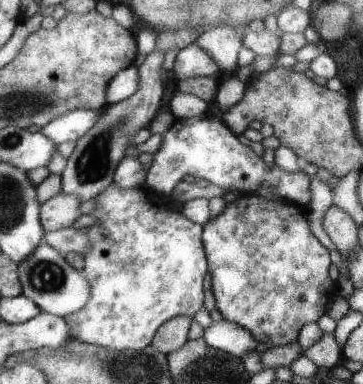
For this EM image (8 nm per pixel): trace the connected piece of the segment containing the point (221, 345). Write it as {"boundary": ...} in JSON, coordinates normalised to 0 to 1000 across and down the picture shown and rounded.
{"boundary":[[[620,833],[606,841],[581,841],[579,852],[562,859],[559,878],[570,896],[587,906],[601,906],[614,917],[667,932],[675,919],[705,914],[708,883],[653,841]]]}

